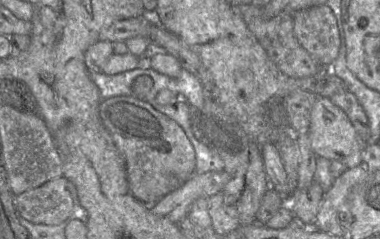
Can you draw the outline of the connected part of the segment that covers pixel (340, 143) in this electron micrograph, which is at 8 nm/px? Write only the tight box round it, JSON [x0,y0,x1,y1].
[308,97,364,169]

